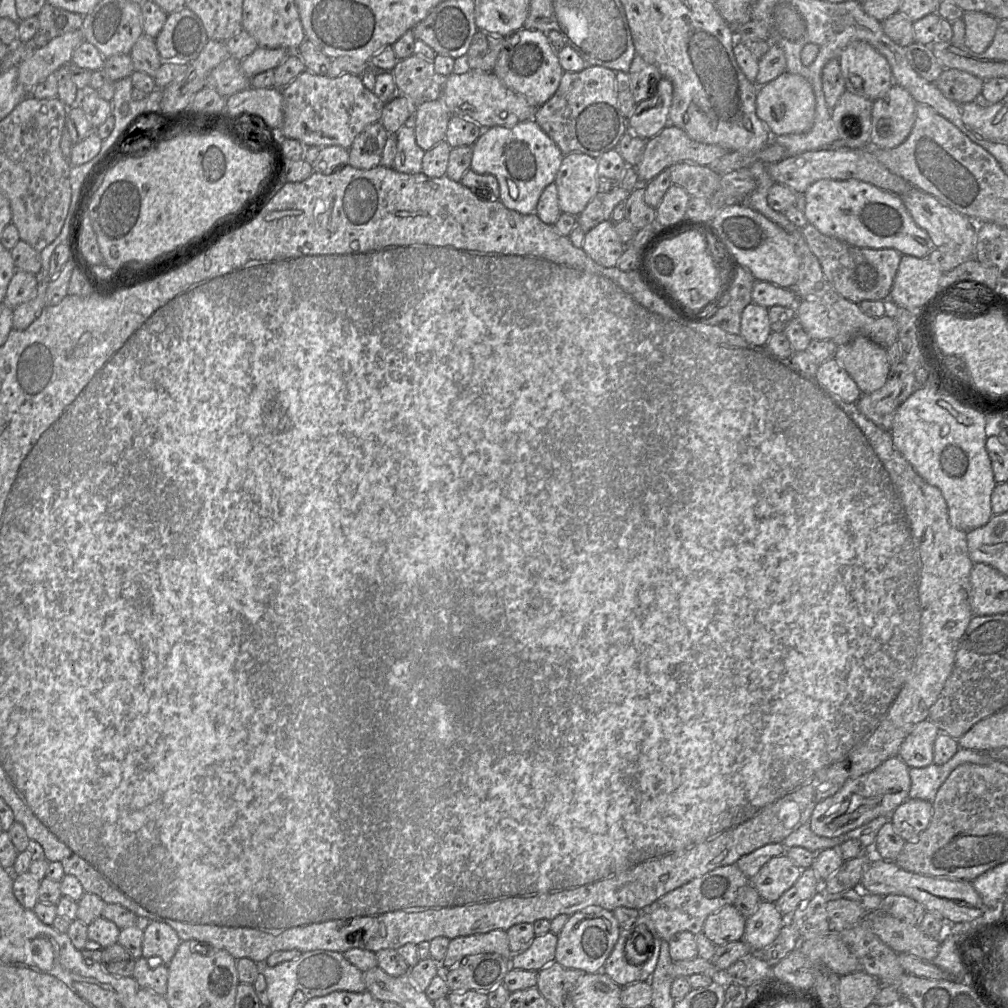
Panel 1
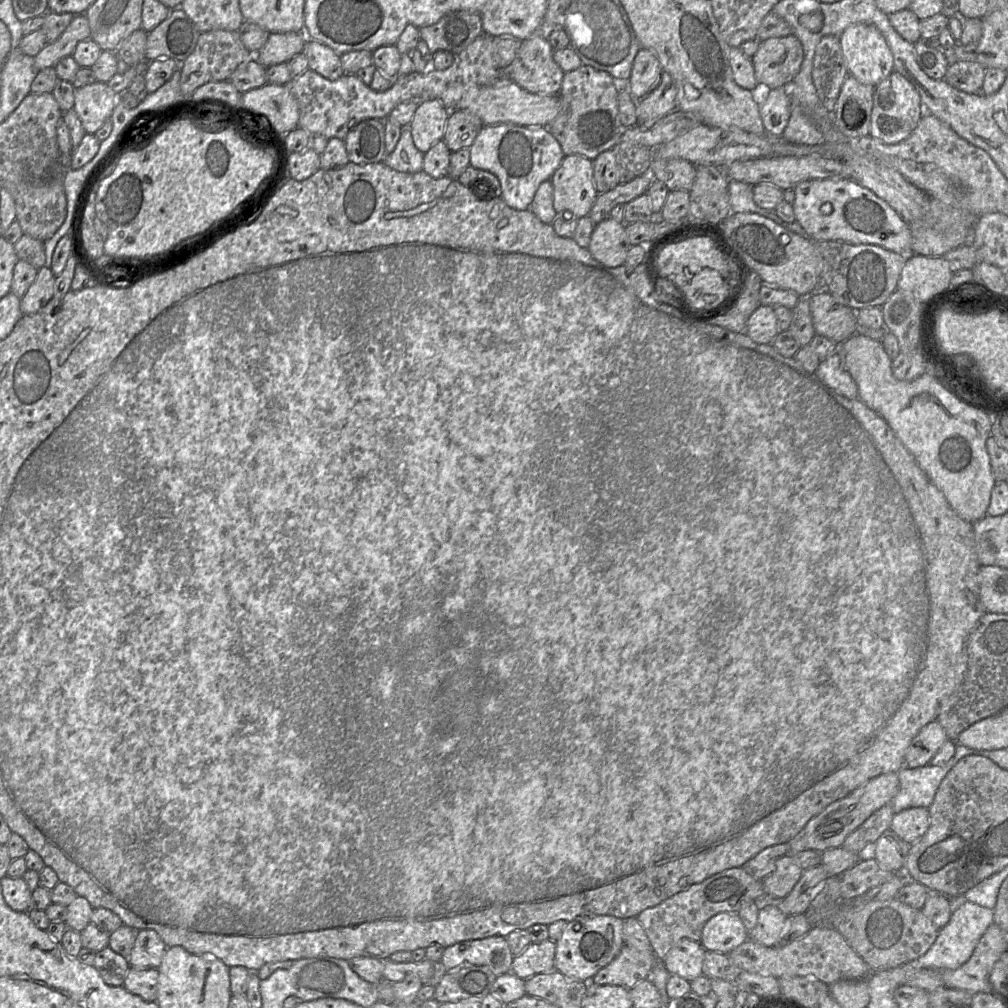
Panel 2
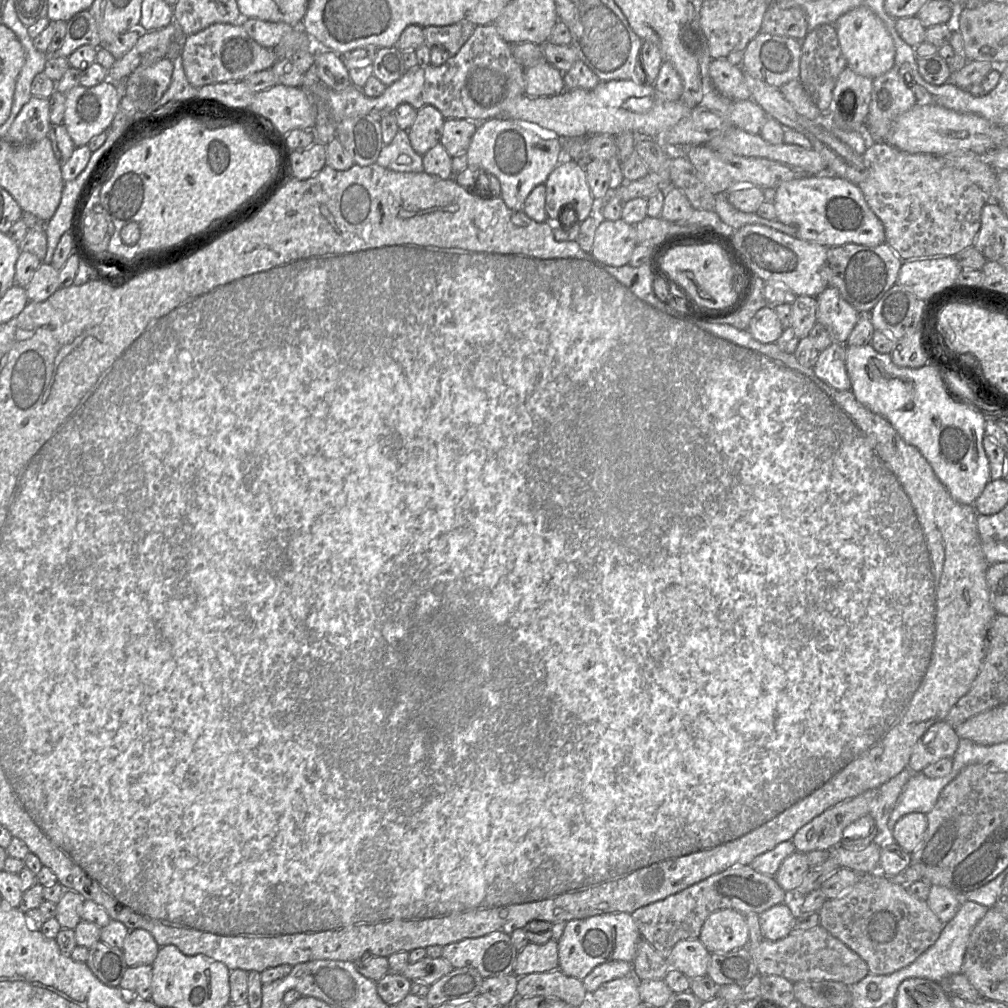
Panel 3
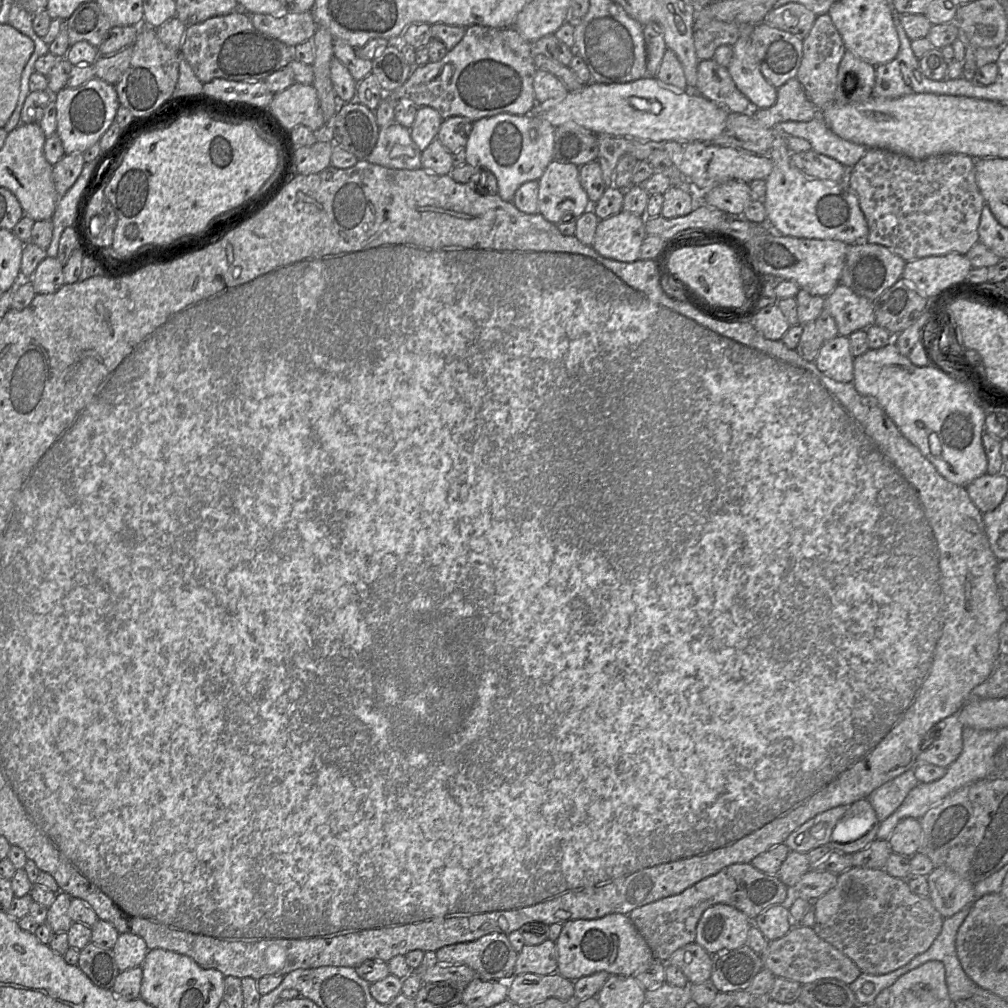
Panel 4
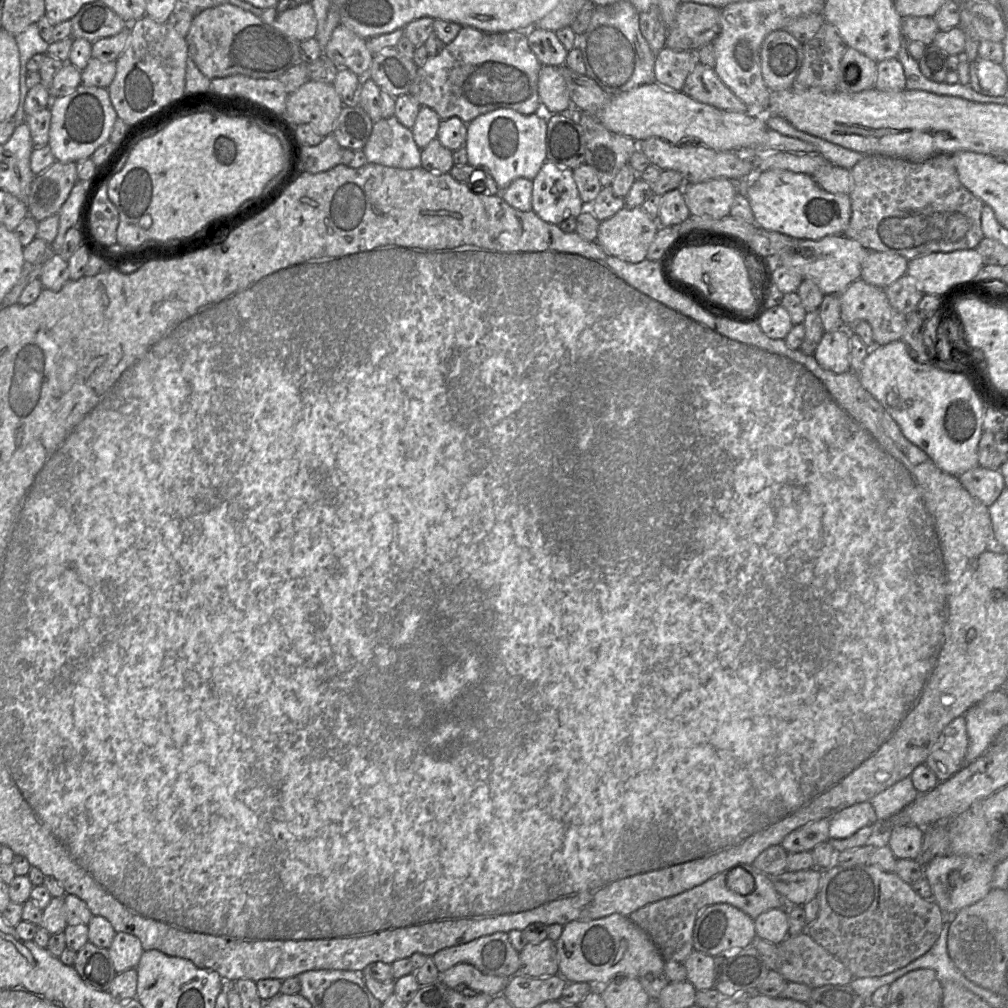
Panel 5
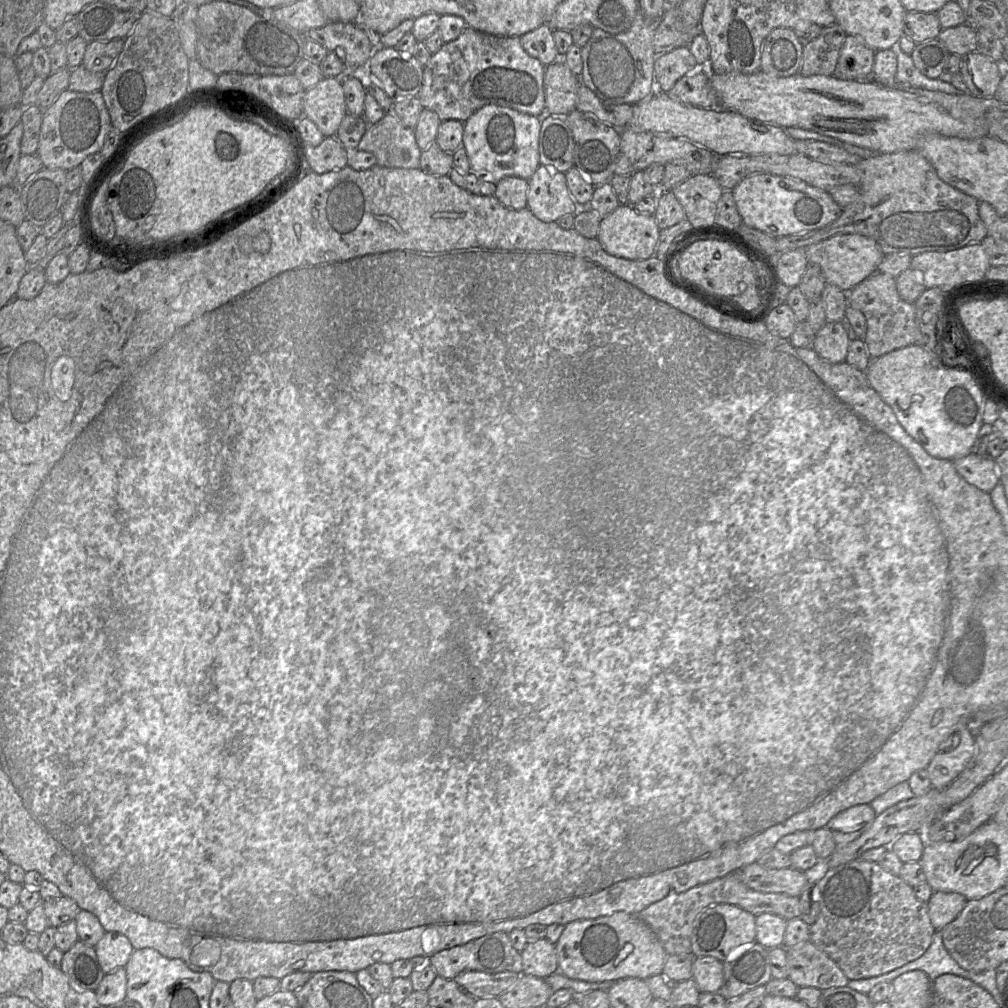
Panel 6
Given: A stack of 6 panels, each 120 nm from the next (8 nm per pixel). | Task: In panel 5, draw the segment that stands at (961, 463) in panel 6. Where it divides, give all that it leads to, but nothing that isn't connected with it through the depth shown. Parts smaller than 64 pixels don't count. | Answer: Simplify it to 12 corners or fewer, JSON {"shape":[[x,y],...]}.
{"shape":[[981,466],[959,481],[987,507],[1005,487],[999,469]]}

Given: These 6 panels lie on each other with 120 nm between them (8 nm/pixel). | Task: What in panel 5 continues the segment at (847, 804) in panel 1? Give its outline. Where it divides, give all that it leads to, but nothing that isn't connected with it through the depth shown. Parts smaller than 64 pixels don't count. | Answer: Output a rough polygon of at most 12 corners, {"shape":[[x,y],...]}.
{"shape":[[830,819],[808,823],[780,844],[788,853],[829,840]]}

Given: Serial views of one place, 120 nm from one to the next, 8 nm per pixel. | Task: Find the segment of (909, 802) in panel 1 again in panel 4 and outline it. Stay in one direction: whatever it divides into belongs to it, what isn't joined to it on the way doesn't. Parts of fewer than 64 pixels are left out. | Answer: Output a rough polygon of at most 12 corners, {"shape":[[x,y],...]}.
{"shape":[[904,818],[888,838],[892,852],[912,857],[922,840],[920,820]]}

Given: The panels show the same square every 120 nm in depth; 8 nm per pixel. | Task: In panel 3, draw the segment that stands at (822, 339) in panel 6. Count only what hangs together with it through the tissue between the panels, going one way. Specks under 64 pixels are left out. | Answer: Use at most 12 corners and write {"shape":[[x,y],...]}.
{"shape":[[832,343],[813,366],[837,390],[850,390],[846,345]]}

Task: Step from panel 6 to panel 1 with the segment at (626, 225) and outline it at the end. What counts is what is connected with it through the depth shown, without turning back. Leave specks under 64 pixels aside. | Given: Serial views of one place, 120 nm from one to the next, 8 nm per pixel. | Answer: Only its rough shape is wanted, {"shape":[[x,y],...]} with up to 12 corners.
{"shape":[[614,223],[585,233],[582,249],[615,267],[626,249]]}

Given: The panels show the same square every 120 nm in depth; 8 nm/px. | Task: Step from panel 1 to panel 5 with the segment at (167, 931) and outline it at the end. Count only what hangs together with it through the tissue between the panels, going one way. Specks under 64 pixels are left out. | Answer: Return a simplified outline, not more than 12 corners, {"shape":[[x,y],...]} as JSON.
{"shape":[[115,934],[108,951],[117,973],[136,968],[139,938]]}

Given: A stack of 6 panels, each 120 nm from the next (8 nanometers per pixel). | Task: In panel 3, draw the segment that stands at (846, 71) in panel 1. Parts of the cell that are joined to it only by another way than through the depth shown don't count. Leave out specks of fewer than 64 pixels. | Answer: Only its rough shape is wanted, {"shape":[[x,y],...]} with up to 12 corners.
{"shape":[[868,7],[835,23],[842,55],[875,79],[895,65],[896,47]]}

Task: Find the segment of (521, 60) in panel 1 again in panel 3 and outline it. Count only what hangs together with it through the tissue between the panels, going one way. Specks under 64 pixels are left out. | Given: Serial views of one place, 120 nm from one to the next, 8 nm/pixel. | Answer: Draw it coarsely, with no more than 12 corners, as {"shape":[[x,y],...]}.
{"shape":[[548,62],[525,67],[525,94],[565,90],[563,73]]}

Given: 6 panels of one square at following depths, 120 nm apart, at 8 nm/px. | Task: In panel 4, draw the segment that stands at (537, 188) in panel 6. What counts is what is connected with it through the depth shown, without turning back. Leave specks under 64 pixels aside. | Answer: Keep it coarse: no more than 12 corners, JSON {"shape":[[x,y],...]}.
{"shape":[[550,162],[538,183],[539,213],[576,222],[592,203],[579,167]]}

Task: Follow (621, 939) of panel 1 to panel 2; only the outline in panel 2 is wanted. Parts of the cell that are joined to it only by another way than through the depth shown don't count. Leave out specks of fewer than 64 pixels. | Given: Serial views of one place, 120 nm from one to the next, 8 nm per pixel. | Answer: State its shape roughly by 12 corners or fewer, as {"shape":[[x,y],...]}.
{"shape":[[625,945],[590,982],[631,989],[649,978],[652,952]]}

